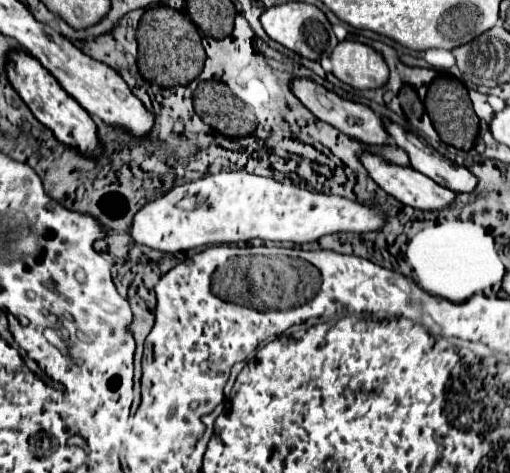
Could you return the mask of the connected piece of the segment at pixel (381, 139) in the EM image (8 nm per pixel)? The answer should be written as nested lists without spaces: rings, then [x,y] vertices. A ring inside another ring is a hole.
[[[299,78],[299,80],[293,80],[291,84],[291,90],[295,90],[295,96],[323,122],[335,126],[339,132],[347,134],[349,138],[357,140],[357,142],[363,142],[363,144],[369,144],[369,146],[385,146],[391,142],[391,136],[389,132],[385,130],[385,124],[383,120],[367,106],[363,104],[357,104],[357,102],[349,102],[349,100],[343,100],[339,98],[337,94],[325,90],[323,86],[307,80],[307,78]]]

